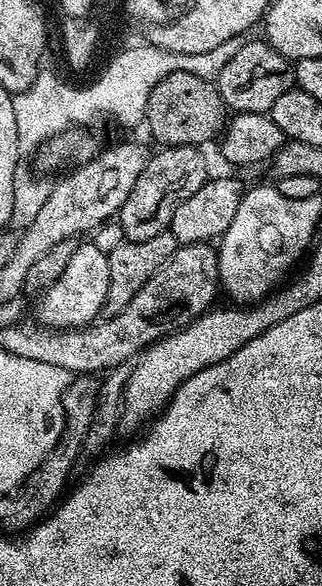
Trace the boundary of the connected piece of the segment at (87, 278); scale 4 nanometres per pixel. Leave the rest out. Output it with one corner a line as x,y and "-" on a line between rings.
78,245
71,264
63,268
63,276
55,280
44,291
37,306
36,321
50,330
75,330
98,321
103,304
107,300
107,276
109,275
109,255
97,246

